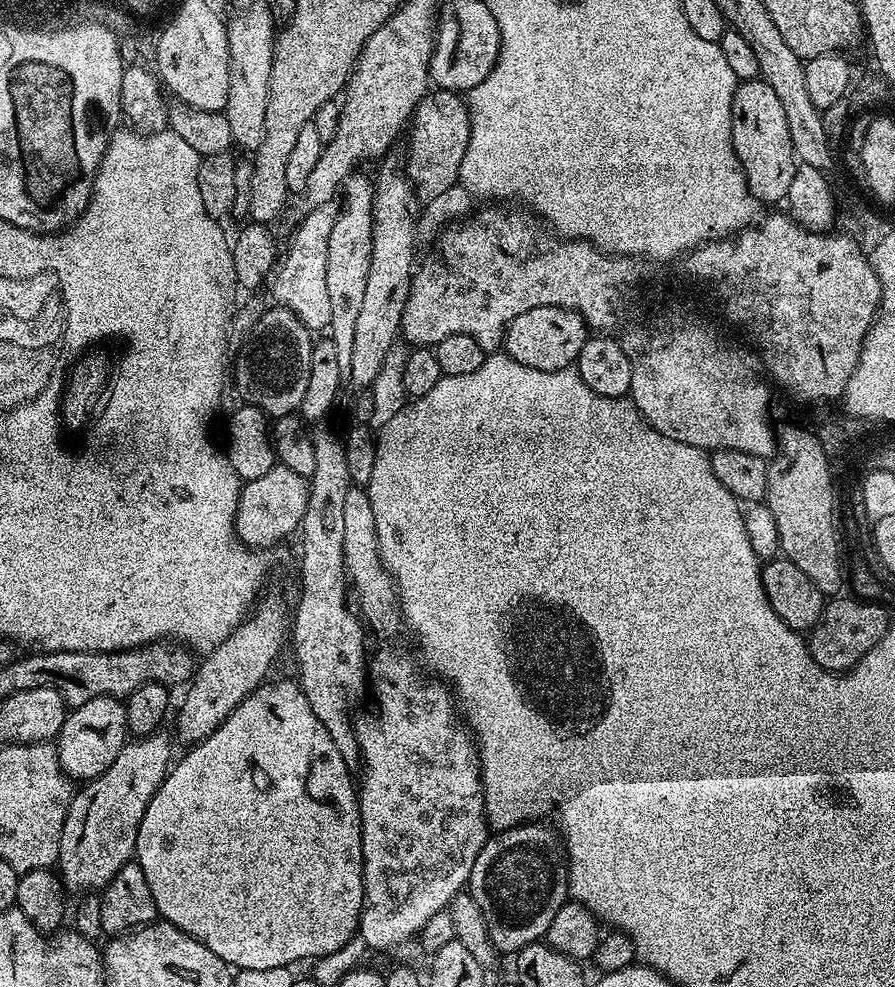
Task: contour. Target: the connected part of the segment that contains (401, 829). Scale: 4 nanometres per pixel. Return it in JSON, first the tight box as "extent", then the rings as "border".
{"extent":[355,652,490,952],"border":[[[380,652],[376,656],[376,665],[373,663],[370,668],[370,676],[374,681],[374,688],[376,684],[376,708],[380,711],[380,716],[368,716],[364,721],[355,725],[356,741],[360,747],[360,764],[364,773],[358,776],[358,795],[360,798],[360,817],[362,818],[362,858],[364,859],[364,908],[360,911],[360,926],[358,935],[363,938],[365,945],[369,949],[377,948],[380,952],[388,952],[391,948],[400,948],[407,940],[414,941],[421,935],[424,927],[434,917],[434,914],[445,911],[451,905],[452,899],[458,895],[459,892],[465,891],[468,879],[470,878],[470,870],[474,870],[474,858],[478,858],[478,850],[482,850],[482,846],[487,842],[490,835],[490,825],[488,823],[488,816],[484,812],[484,783],[480,781],[480,749],[476,747],[475,739],[472,735],[471,728],[462,719],[461,713],[458,711],[458,705],[454,699],[454,693],[447,683],[436,682],[440,684],[424,684],[424,676],[420,673],[421,665],[411,660],[404,652]]]}

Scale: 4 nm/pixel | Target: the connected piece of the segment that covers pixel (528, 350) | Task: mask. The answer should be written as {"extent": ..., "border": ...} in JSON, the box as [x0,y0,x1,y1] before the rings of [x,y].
{"extent":[502,306,589,372],"border":[[[538,306],[534,310],[526,310],[526,314],[518,314],[506,325],[502,348],[510,358],[522,362],[522,366],[557,372],[575,365],[589,335],[588,323],[574,310],[558,306]]]}

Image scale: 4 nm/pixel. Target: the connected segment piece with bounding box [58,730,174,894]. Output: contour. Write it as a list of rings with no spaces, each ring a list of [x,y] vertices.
[[[157,730],[145,738],[127,741],[110,767],[73,795],[66,822],[62,826],[58,861],[59,875],[69,893],[95,893],[104,889],[114,878],[114,874],[118,874],[118,870],[122,870],[122,866],[133,859],[138,830],[142,826],[142,814],[146,814],[150,799],[160,789],[170,771],[174,758],[171,743],[173,744],[171,735],[164,733],[164,730]]]

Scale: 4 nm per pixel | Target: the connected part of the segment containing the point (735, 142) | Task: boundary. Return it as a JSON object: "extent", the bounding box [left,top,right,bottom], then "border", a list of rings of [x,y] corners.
{"extent":[732,78,798,205],"border":[[[757,78],[736,85],[732,103],[732,145],[752,197],[761,205],[787,201],[798,161],[790,142],[790,126],[786,126],[782,102],[778,102],[778,94],[774,94],[764,80]]]}

